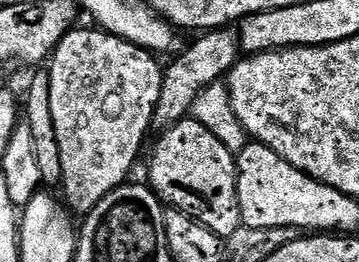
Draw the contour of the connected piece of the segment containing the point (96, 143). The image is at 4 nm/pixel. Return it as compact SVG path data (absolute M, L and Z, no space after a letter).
M73 29L69 31L66 37L62 37L62 41L56 46L56 50L50 56L52 67L49 66L47 72L50 77L50 113L54 113L54 133L58 133L58 150L62 153L62 177L59 181L59 186L61 188L64 187L62 199L69 212L83 217L92 212L94 205L98 205L98 201L102 201L102 197L106 197L106 193L124 186L126 180L131 176L128 174L131 173L132 166L135 165L136 158L140 155L140 146L143 145L144 138L147 137L148 131L150 132L152 127L154 109L158 105L158 97L162 93L164 67L162 63L156 60L159 58L153 52L143 51L141 47L135 47L130 41L119 39L116 35L110 35L103 29L80 30Z

